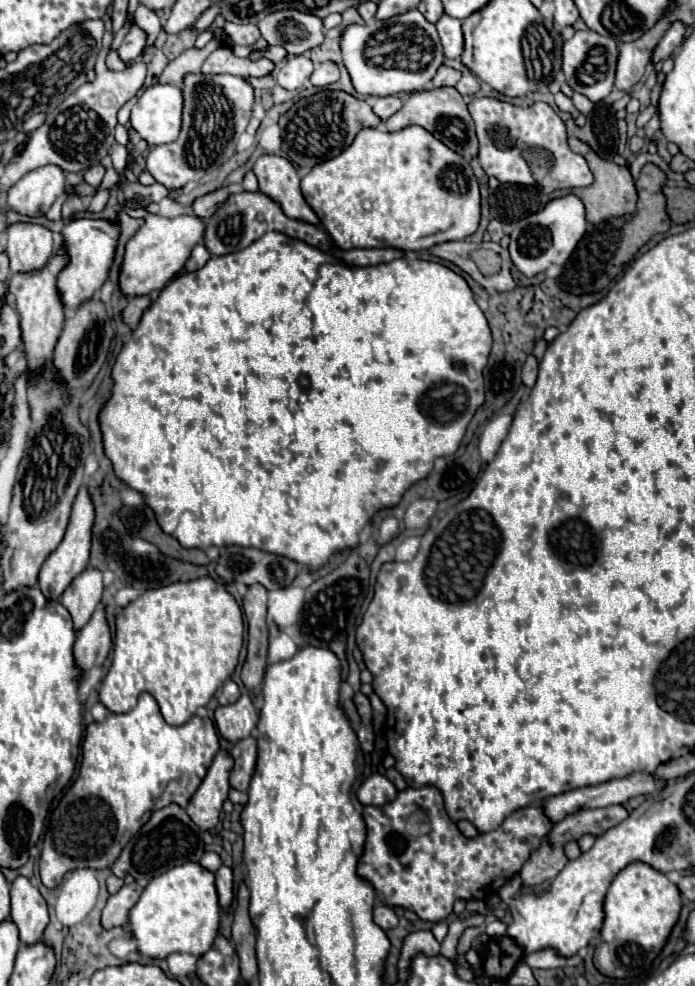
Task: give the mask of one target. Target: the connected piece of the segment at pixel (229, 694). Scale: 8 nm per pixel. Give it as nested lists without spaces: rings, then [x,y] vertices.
[[[228,679],[228,681],[224,683],[220,695],[218,695],[218,703],[220,703],[220,705],[230,705],[230,703],[238,701],[238,697],[240,697],[238,685],[236,685],[232,679]]]

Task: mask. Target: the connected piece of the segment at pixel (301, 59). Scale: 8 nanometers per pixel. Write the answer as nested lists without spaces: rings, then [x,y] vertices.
[[[296,55],[296,57],[290,57],[286,61],[286,65],[278,71],[276,75],[276,81],[280,87],[284,89],[298,89],[304,85],[304,81],[310,77],[314,69],[314,63],[304,57],[304,55]]]

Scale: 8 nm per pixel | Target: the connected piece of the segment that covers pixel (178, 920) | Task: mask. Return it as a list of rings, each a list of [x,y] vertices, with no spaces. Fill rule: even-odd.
[[[198,863],[168,869],[162,877],[154,877],[154,881],[146,885],[138,903],[128,913],[128,923],[140,955],[166,959],[170,953],[206,953],[218,935],[220,923],[220,903],[214,875]]]

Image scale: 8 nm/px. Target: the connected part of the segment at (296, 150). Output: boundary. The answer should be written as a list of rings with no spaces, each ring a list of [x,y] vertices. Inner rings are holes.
[[[324,89],[306,99],[296,101],[280,117],[280,127],[284,131],[282,151],[298,167],[312,169],[314,165],[340,155],[352,143],[352,139],[356,137],[356,133],[360,129],[378,127],[380,123],[382,123],[382,119],[378,115],[374,115],[374,111],[370,109],[370,105],[366,101],[360,101],[344,91]]]

